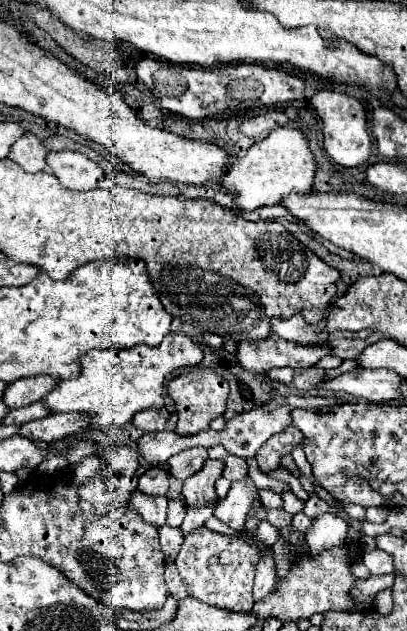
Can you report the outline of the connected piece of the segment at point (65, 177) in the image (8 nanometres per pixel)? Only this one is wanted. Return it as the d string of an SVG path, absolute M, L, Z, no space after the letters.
M51 151L47 165L53 169L63 187L75 191L87 191L97 187L103 177L103 169L83 153L75 151Z

